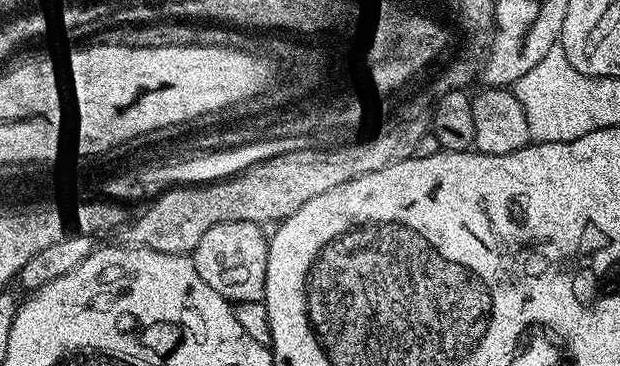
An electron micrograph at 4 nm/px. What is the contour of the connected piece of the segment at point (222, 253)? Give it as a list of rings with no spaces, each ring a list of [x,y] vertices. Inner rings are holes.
[[[232,221],[231,223],[215,223],[199,239],[192,251],[193,266],[199,271],[199,279],[211,287],[211,291],[219,291],[226,301],[260,301],[265,295],[265,280],[267,279],[267,259],[269,258],[269,237],[266,230],[250,221]]]

